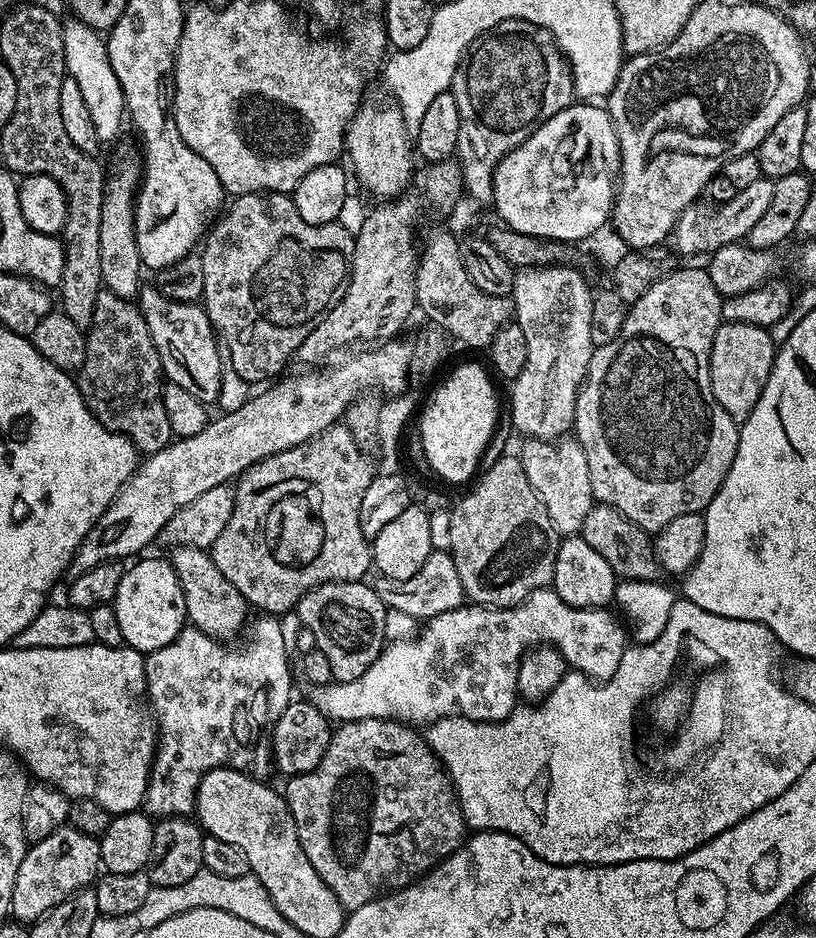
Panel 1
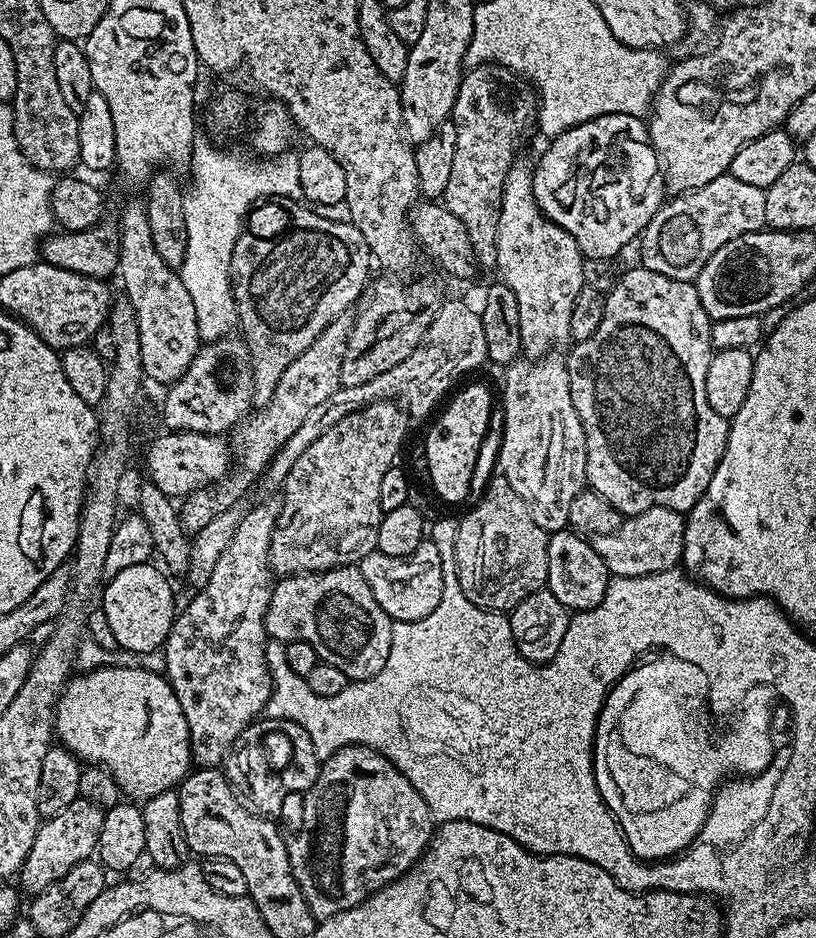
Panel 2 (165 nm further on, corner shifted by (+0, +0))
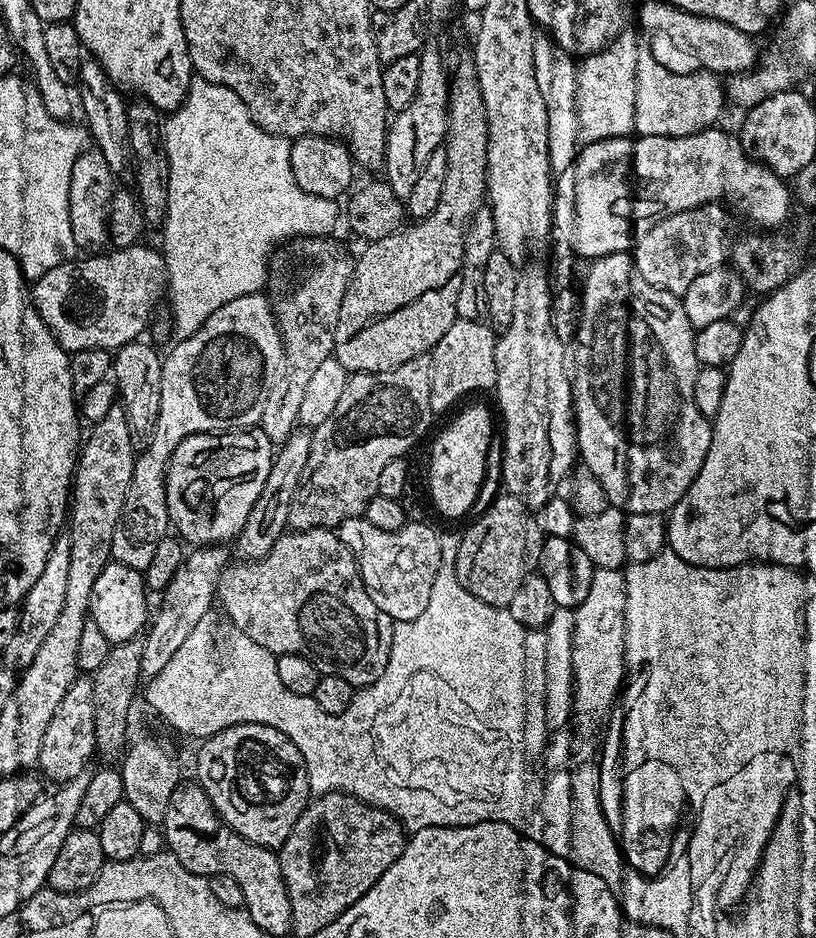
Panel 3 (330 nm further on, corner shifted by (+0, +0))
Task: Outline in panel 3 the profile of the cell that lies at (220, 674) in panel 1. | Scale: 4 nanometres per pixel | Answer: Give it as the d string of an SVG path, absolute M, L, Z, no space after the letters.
M294 430L288 441L279 445L278 451L273 455L270 475L266 477L266 486L262 486L262 494L258 494L258 502L254 502L239 536L234 541L235 551L240 551L244 560L261 560L270 550L270 546L274 546L274 542L278 542L278 538L283 536L289 527L290 506L296 488L304 476L311 445L311 431Z

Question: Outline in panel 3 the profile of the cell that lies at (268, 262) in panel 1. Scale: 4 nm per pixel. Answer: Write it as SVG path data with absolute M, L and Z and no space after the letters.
M301 234L287 241L270 261L270 299L284 343L284 358L276 384L266 394L258 427L274 446L285 444L297 427L306 385L338 343L338 306L342 306L354 260L338 241L328 239L332 238L324 234Z

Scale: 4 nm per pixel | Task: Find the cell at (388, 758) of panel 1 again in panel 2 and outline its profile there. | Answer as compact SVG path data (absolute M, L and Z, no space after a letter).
M351 744L323 761L317 781L303 793L302 800L300 833L290 844L290 866L306 898L306 906L310 906L317 921L358 906L366 897L408 872L432 839L434 817L422 794L381 752L366 744Z

